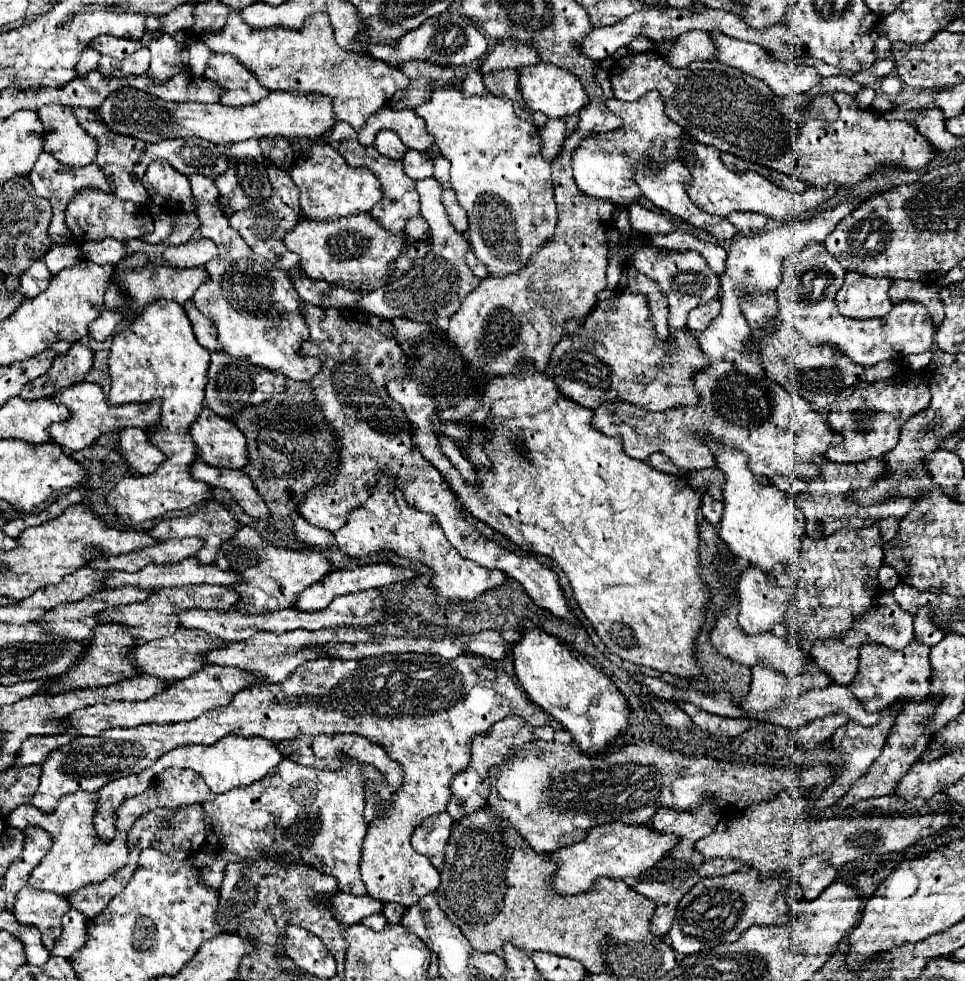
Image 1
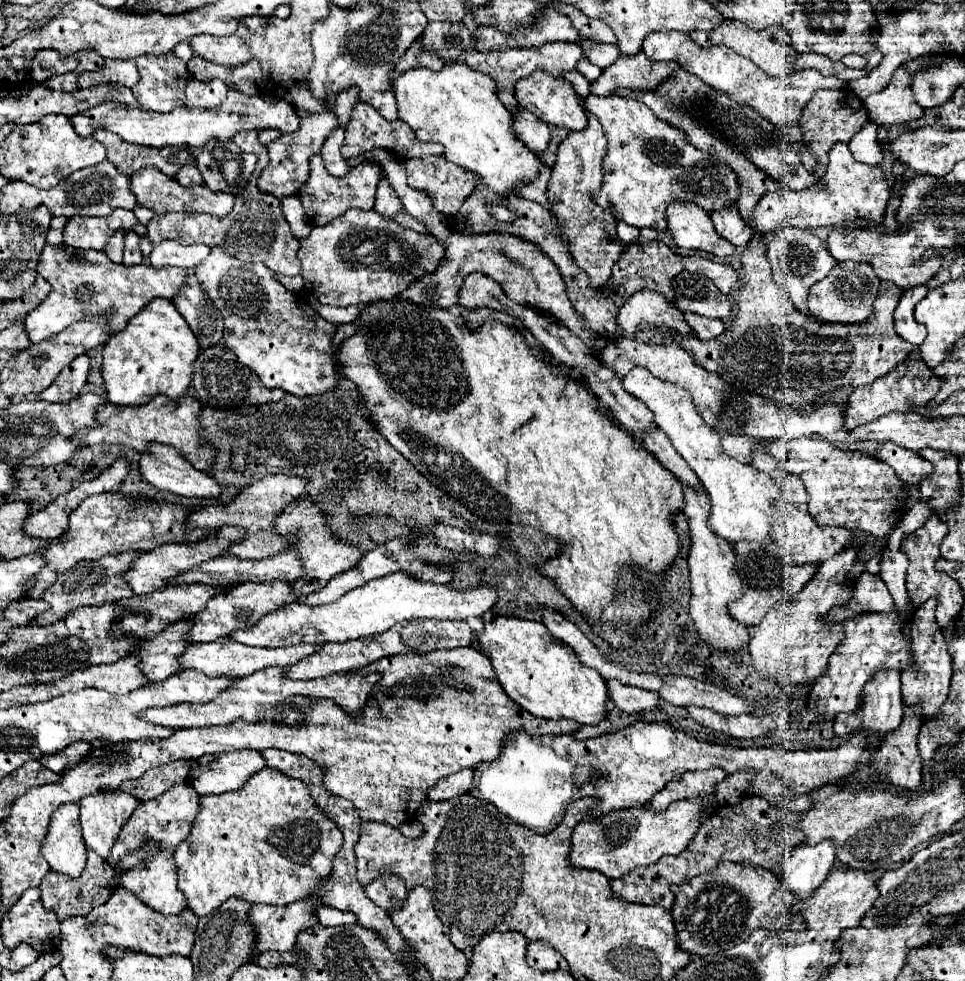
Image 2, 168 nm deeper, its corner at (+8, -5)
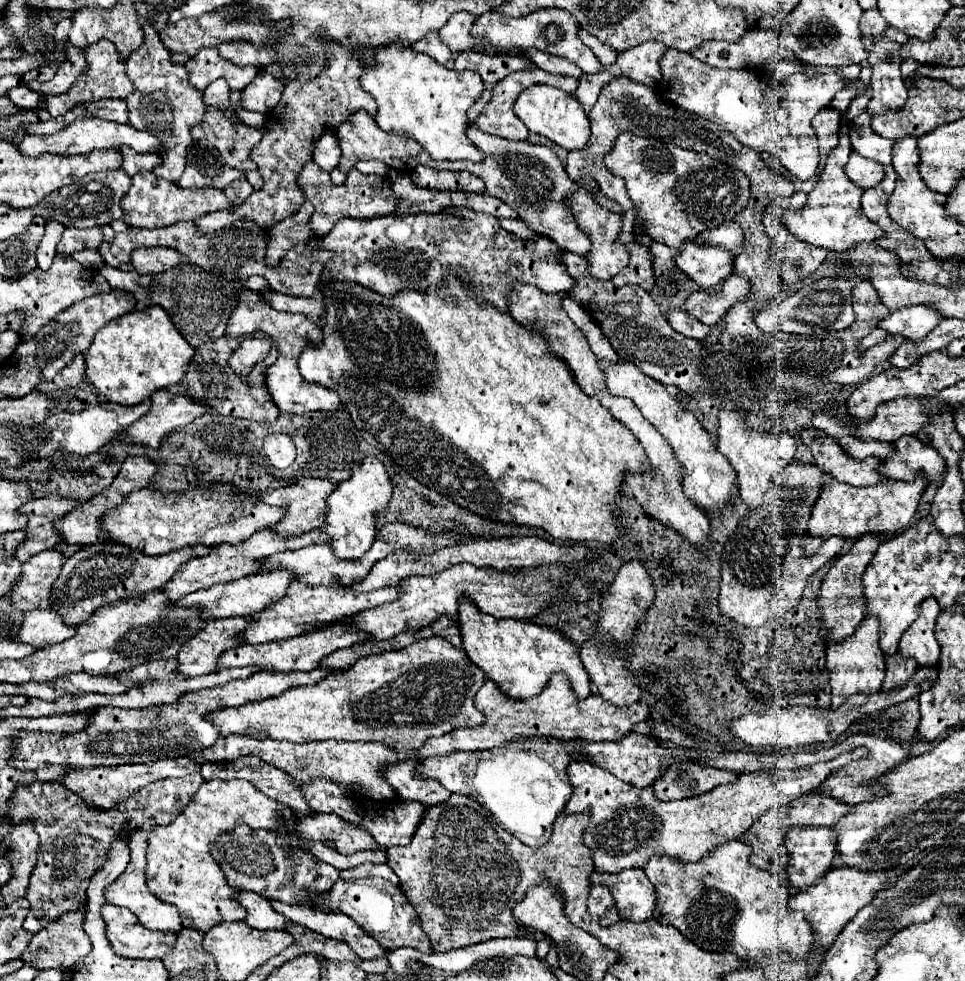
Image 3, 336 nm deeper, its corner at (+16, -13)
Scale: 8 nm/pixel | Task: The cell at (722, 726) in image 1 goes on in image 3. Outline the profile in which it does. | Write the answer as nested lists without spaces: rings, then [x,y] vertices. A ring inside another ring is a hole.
[[[918,666],[916,674],[908,680],[904,686],[896,686],[890,692],[876,692],[876,694],[854,694],[842,702],[836,710],[820,710],[820,708],[806,708],[806,706],[788,706],[780,710],[768,710],[760,714],[746,714],[738,720],[732,720],[728,724],[730,732],[740,740],[750,746],[780,746],[780,748],[800,748],[800,746],[810,746],[816,742],[830,742],[836,740],[840,734],[848,730],[856,718],[862,714],[874,714],[880,712],[892,704],[904,702],[912,696],[918,696],[924,690],[930,690],[938,678],[938,668],[936,666]],[[918,692],[918,694],[916,694]]]

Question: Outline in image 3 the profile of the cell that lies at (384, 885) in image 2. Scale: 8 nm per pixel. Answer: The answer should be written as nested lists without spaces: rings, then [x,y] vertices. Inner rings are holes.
[[[360,864],[356,868],[350,870],[340,870],[340,878],[342,880],[350,880],[352,876],[382,876],[384,880],[398,884],[398,876],[392,872],[392,868],[388,864]]]

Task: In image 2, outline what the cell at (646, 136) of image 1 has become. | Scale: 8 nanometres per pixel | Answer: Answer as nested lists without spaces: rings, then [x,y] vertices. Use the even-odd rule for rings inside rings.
[[[590,94],[588,97],[585,99],[585,108],[596,114],[607,137],[607,153],[602,160],[604,180],[602,180],[600,192],[592,194],[592,200],[610,212],[616,210],[616,220],[624,220],[636,228],[648,226],[654,230],[664,230],[666,228],[664,210],[672,198],[696,202],[708,212],[722,210],[728,202],[734,202],[738,198],[736,174],[732,174],[732,170],[724,166],[724,162],[694,148],[686,140],[684,132],[660,120],[656,114],[652,114],[652,110],[644,102],[636,98],[626,98],[626,96],[599,97]]]

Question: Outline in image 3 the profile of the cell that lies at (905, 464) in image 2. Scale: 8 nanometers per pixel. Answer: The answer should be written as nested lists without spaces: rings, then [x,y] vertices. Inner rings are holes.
[[[804,426],[798,434],[802,444],[810,448],[816,464],[822,470],[828,470],[838,482],[850,486],[872,486],[886,478],[876,472],[880,458],[852,458],[834,438],[814,426]]]

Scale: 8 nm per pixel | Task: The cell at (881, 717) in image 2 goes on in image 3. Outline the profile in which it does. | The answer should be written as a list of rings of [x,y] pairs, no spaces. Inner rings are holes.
[[[876,614],[864,616],[864,620],[856,626],[850,638],[840,642],[828,642],[826,650],[826,668],[830,672],[830,686],[832,686],[832,700],[838,704],[852,694],[874,694],[880,692],[884,682],[884,654],[878,644],[878,618]]]

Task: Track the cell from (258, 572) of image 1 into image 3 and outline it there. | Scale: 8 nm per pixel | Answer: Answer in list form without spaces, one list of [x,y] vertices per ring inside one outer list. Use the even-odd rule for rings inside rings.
[[[366,456],[358,472],[354,472],[350,480],[336,486],[336,490],[328,498],[328,518],[322,530],[332,538],[330,546],[340,558],[360,558],[364,552],[368,552],[376,534],[376,514],[384,510],[390,498],[392,480],[384,464],[376,456]]]

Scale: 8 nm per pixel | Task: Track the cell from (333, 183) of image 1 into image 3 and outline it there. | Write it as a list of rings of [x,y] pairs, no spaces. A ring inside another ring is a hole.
[[[308,162],[304,164],[300,178],[298,178],[306,200],[310,200],[314,204],[314,214],[310,218],[310,226],[314,230],[314,234],[318,236],[326,236],[334,224],[342,218],[378,218],[378,216],[388,216],[396,210],[398,198],[392,192],[392,186],[388,182],[386,176],[376,176],[376,174],[362,174],[356,168],[350,170],[348,180],[342,186],[332,184],[330,174],[324,172],[316,162]]]

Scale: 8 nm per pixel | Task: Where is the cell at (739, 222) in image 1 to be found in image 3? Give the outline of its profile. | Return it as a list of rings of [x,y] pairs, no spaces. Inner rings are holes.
[[[726,222],[714,230],[706,230],[698,238],[700,246],[718,246],[738,256],[744,250],[744,234],[736,222]]]

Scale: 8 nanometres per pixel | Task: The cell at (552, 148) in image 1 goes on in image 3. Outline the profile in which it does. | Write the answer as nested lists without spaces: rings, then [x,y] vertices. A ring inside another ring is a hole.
[[[530,68],[530,70],[518,70],[518,72],[512,72],[510,76],[506,76],[498,86],[496,90],[492,92],[492,100],[486,104],[484,112],[480,114],[480,118],[476,120],[476,126],[486,130],[488,134],[494,134],[494,136],[500,136],[500,138],[506,138],[506,140],[526,140],[528,138],[528,128],[524,126],[523,122],[512,114],[512,106],[514,106],[514,100],[516,96],[532,86],[532,84],[548,84],[548,86],[554,86],[554,88],[560,88],[568,94],[572,94],[576,90],[576,78],[560,78],[556,74],[548,74],[540,68]]]

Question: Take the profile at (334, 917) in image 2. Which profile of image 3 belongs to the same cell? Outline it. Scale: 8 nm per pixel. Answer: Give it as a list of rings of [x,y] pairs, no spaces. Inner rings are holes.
[[[240,892],[236,896],[236,900],[242,904],[242,908],[246,910],[246,918],[244,922],[248,922],[248,926],[256,928],[256,930],[268,930],[268,928],[278,928],[282,930],[286,924],[290,924],[284,916],[276,914],[270,906],[270,900],[260,896],[260,894],[252,894],[252,892]]]

